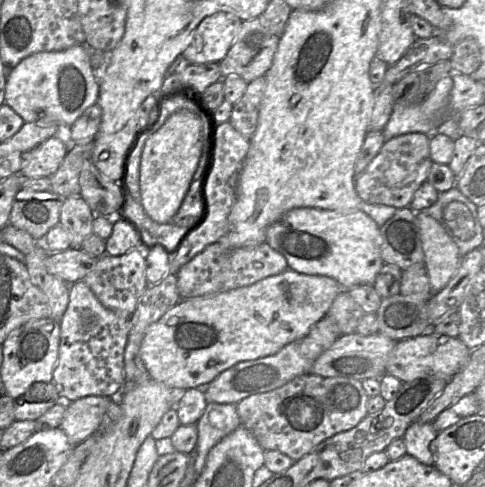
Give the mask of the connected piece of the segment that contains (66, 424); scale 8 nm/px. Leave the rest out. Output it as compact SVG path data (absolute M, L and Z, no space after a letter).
M88 396L67 403L68 406L59 428L73 446L98 431L110 402L111 398L108 397Z

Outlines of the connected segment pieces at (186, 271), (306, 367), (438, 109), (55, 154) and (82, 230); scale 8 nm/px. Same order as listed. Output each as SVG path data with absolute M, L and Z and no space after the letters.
M216 242L180 268L177 289L181 299L200 297L249 286L269 276L280 274L286 269L286 258L267 243L254 247L225 249Z
M328 316L318 321L303 338L291 342L273 355L247 360L221 372L213 381L202 388L207 402L219 404L237 404L253 394L269 392L277 389L293 378L309 374L315 360L340 336L337 324Z
M453 77L440 79L432 93L417 105L394 103L393 111L382 133L385 141L408 133L435 133L451 117L448 110Z
M64 131L28 153L21 169L23 178L50 178L56 173L68 152L68 139Z
M81 197L64 198L59 224L70 236L71 248L81 249L84 239L93 233L95 216Z

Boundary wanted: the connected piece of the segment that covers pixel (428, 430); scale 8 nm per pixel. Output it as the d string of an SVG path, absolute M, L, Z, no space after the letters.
M413 422L405 431L403 440L406 453L424 465L433 466L435 462L435 439L438 431L432 423Z

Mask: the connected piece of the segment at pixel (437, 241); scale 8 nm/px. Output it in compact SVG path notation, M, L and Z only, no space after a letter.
M419 212L417 220L430 287L433 293L439 292L458 268L461 260L459 249L452 236L436 219Z

